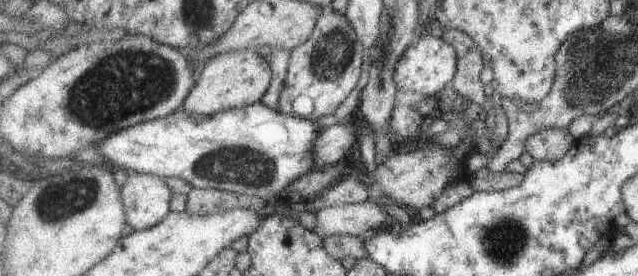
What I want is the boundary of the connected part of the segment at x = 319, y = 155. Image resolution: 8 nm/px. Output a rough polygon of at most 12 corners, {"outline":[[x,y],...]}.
{"outline":[[354,123],[321,132],[315,170],[345,159],[358,141]]}

